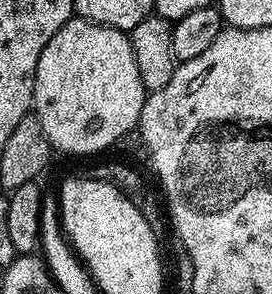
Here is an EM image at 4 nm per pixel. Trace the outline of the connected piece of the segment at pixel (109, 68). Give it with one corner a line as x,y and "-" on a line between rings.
71,18
64,26
60,26
60,30
56,30
56,34
52,34
52,42
48,42
48,46
44,46
44,50
40,54
40,62
36,62
32,114
40,122
40,130
44,130
51,149
58,151
59,148
60,151
67,152
70,156
90,156
93,152
102,152
105,148
112,147
121,136
126,136
130,131
138,128
138,119
147,95
146,87
140,82
140,70
136,70
136,54
132,54
129,35
115,28

